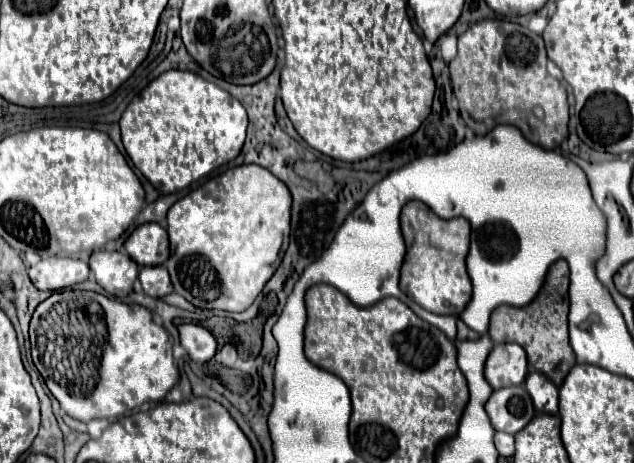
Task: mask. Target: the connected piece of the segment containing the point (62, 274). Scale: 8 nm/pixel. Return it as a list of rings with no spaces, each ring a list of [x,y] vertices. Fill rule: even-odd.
[[[46,258],[28,270],[32,284],[38,290],[64,290],[78,282],[84,282],[90,268],[84,260],[74,258]]]

